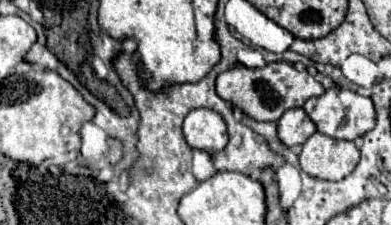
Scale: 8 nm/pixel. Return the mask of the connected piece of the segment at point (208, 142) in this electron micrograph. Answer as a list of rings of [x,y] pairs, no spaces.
[[[196,108],[184,118],[184,138],[192,148],[216,154],[228,144],[226,122],[216,110]]]

